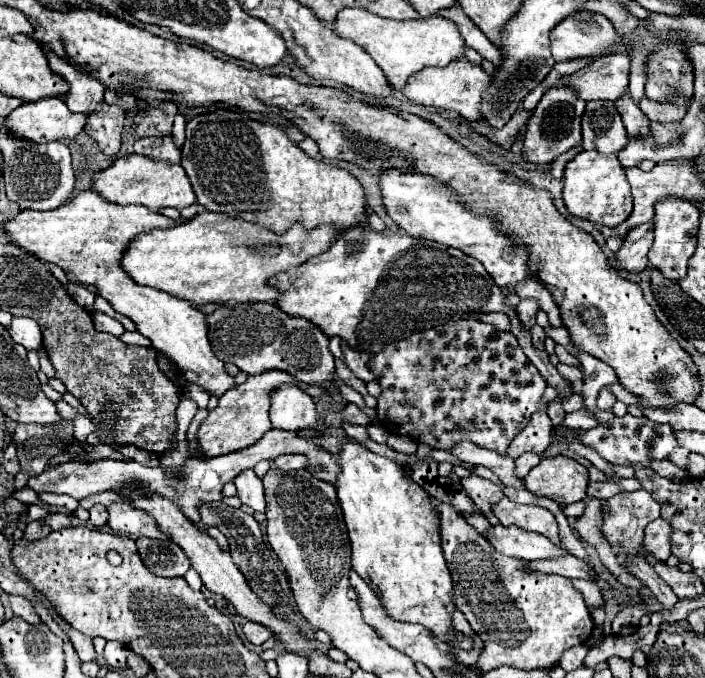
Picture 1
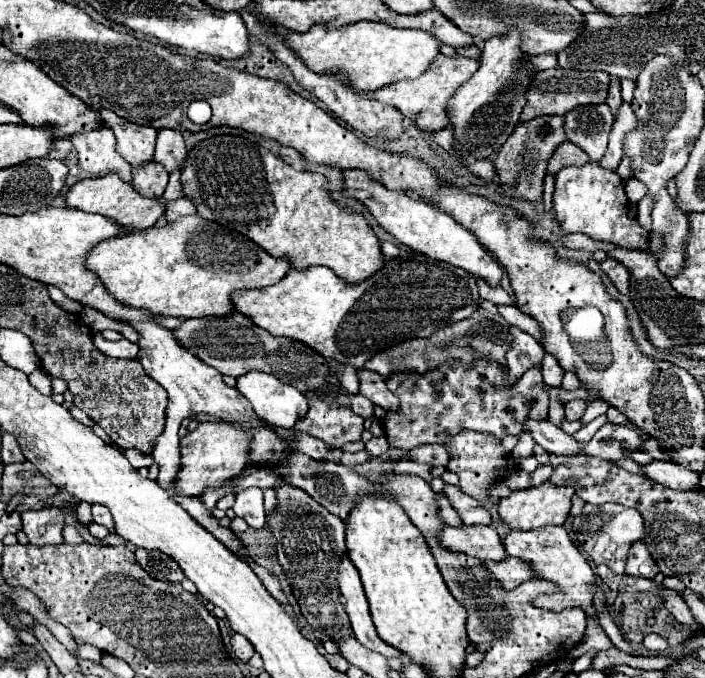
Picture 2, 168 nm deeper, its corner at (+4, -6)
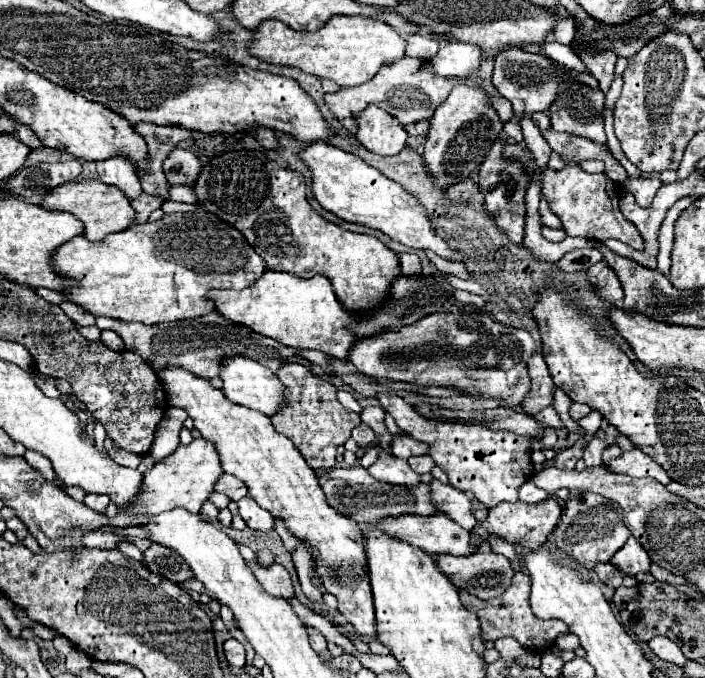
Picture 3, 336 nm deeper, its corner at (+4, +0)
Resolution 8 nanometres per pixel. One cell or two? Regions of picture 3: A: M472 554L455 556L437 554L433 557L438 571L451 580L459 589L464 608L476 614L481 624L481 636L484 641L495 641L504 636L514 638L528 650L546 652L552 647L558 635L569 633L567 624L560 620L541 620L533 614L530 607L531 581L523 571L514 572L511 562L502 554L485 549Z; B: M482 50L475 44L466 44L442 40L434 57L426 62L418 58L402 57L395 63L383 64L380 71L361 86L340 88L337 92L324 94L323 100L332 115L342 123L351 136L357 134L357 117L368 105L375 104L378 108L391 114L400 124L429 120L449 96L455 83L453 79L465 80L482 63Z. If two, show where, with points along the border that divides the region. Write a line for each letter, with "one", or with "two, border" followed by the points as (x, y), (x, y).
A: two, border (515, 572), (508, 587), (500, 595), (493, 598), (481, 599), (467, 591), (459, 591)
B: two, border (429, 60), (429, 64), (434, 72), (452, 79)

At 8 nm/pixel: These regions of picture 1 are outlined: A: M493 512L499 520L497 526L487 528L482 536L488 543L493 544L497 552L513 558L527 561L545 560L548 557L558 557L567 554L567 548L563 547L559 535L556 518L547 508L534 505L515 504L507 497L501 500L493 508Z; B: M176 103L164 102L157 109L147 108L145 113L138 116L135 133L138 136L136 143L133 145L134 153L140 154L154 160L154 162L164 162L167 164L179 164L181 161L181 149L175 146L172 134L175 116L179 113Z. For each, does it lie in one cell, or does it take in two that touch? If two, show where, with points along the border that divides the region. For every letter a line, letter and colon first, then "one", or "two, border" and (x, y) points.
A: two, border (499, 524), (517, 526), (527, 531), (536, 532), (543, 535), (555, 546), (562, 547)
B: two, border (170, 135), (154, 136), (138, 137)

